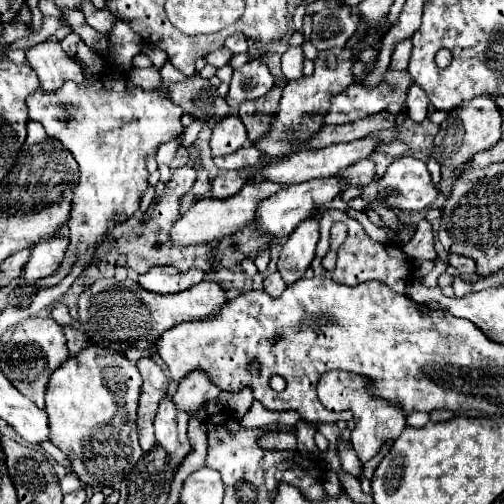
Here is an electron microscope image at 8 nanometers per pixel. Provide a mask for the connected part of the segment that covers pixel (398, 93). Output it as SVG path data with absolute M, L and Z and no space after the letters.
M386 71L382 83L372 89L354 83L344 93L332 97L332 105L324 121L330 125L340 125L372 113L380 113L390 103L402 105L406 101L406 91L412 83L414 79L410 77L408 71Z

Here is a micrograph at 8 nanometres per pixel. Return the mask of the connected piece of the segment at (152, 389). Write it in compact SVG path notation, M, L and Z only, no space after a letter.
M142 357L138 359L138 369L142 373L144 385L142 385L142 395L140 395L140 405L138 405L138 435L140 435L140 447L144 453L148 453L154 447L154 413L158 411L158 405L162 397L168 391L168 377L162 371L162 367L150 359Z

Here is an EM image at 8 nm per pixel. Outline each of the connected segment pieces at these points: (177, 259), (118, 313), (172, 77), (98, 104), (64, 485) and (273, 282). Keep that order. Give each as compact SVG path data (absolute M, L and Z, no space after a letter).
M184 165L184 167L178 167L172 171L172 179L170 183L166 185L162 197L160 197L160 203L156 205L156 209L152 211L150 219L146 223L140 223L136 225L132 231L124 233L124 235L118 235L116 241L112 245L116 245L122 255L126 255L126 261L128 261L128 267L132 267L136 273L146 273L150 267L154 265L174 265L178 269L190 269L190 267L198 267L202 271L212 271L212 249L208 245L194 245L194 247L174 247L170 245L168 241L168 233L170 233L170 227L172 223L180 217L178 213L178 205L180 205L180 197L186 195L192 185L196 181L196 169L192 165Z
M98 279L96 283L88 285L80 297L78 297L78 321L84 329L84 333L90 337L90 341L96 345L96 347L108 347L116 353L126 353L128 349L136 347L136 349L152 349L158 341L158 337L166 331L166 329L172 329L174 325L178 323L184 323L184 321L194 321L194 319L206 319L214 313L218 313L218 309L226 303L226 295L222 291L222 287L218 287L216 283L212 281L202 281L182 293L170 293L170 295L160 295L160 293L150 293L146 289L142 289L136 281L118 281L118 279Z
M168 61L164 63L164 67L162 67L162 83L164 83L164 87L168 87L172 83L178 83L178 81L184 81L184 79L186 79L186 75L180 69L174 69L172 65L168 65Z
M88 69L86 73L94 79L94 85L78 85L74 81L66 81L60 89L46 93L40 87L26 99L26 105L30 109L30 119L44 125L46 133L50 137L58 137L62 145L74 155L78 167L80 167L80 183L74 189L74 199L70 207L70 245L66 249L66 255L80 257L90 247L94 247L92 263L104 255L106 245L110 245L114 229L120 225L120 221L128 215L132 215L142 201L142 195L148 189L148 171L146 171L146 155L154 155L160 143L166 143L182 133L182 109L174 105L164 91L142 91L140 87L132 85L128 77L110 79L110 71L102 71L98 75L92 75Z
M75 473L66 474L60 481L60 487L64 494L83 489L85 485L78 479Z
M278 271L266 275L266 279L264 279L264 291L266 291L268 295L278 297L278 295L282 293L282 289L286 289L286 283L282 281L282 277L280 277Z

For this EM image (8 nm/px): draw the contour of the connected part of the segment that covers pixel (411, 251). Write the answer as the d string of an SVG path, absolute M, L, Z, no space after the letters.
M422 219L416 227L414 239L408 241L404 245L404 253L412 259L412 261L434 261L436 259L436 251L434 251L434 235L432 235L432 223L428 219Z

